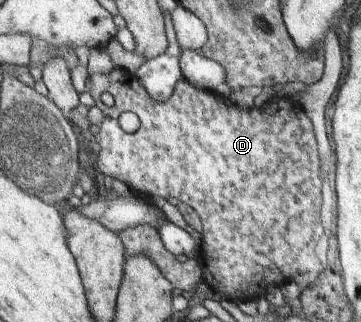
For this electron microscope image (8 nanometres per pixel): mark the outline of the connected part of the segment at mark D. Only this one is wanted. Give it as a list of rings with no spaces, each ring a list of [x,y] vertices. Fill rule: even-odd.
[[[118,67],[107,73],[107,75],[93,74],[89,77],[91,78],[90,94],[96,101],[96,106],[101,109],[104,115],[103,121],[93,130],[96,137],[95,141],[101,146],[101,151],[95,153],[97,174],[102,177],[110,175],[115,179],[119,179],[119,181],[123,181],[133,192],[144,198],[155,196],[169,199],[169,197],[175,197],[180,202],[191,206],[198,213],[202,221],[202,242],[201,255],[197,262],[202,271],[203,281],[210,289],[238,303],[241,300],[253,300],[265,295],[269,285],[281,287],[287,282],[295,281],[303,290],[314,283],[318,278],[317,276],[324,270],[315,253],[317,241],[325,234],[325,228],[321,224],[321,202],[323,197],[321,183],[323,180],[321,178],[319,147],[314,134],[314,127],[309,116],[297,100],[290,100],[291,105],[289,107],[283,105],[283,110],[281,110],[281,105],[277,103],[277,99],[273,99],[273,103],[269,103],[269,107],[257,108],[253,106],[251,109],[242,110],[231,102],[227,103],[225,98],[217,94],[212,95],[210,91],[198,90],[182,77],[175,84],[171,97],[166,102],[157,102],[145,91],[136,76],[127,69]],[[102,93],[111,93],[114,97],[114,105],[109,107],[101,102]],[[123,111],[133,111],[138,115],[141,123],[137,132],[127,133],[119,126],[117,119]]]

